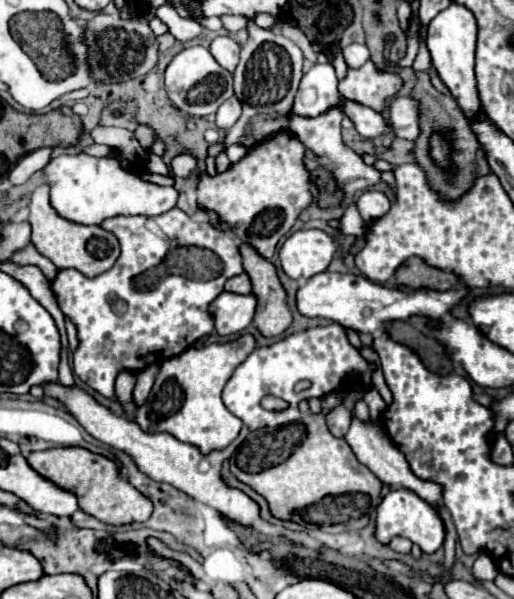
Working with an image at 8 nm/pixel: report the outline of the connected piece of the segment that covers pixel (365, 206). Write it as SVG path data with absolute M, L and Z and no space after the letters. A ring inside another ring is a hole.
M366 191L358 197L356 207L358 207L364 223L370 223L370 221L382 217L384 213L388 213L390 199L382 191Z

